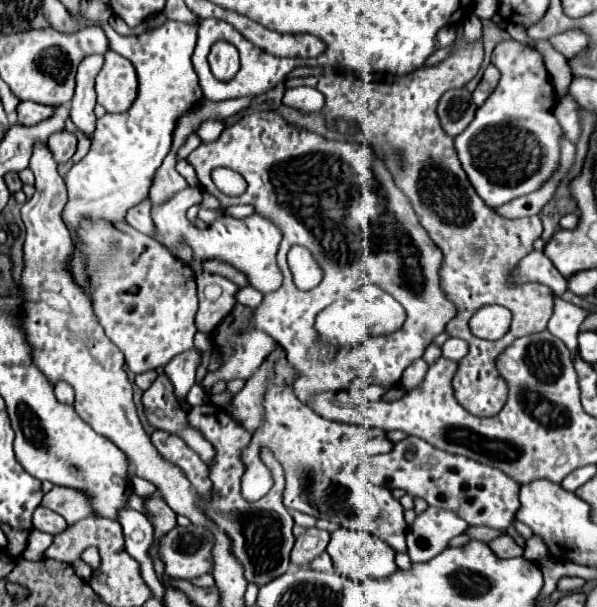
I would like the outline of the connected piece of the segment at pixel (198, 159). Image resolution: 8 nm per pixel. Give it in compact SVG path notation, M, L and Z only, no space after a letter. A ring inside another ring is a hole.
M254 111L254 113L250 113L250 115L244 115L238 123L226 127L226 129L222 131L222 135L220 135L216 141L212 141L212 143L202 143L198 149L194 149L194 151L186 157L186 161L194 167L194 171L196 171L196 175L198 175L198 181L200 181L200 187L202 187L206 193L218 197L224 209L230 207L230 205L236 205L236 203L248 203L248 205L252 205L256 211L260 211L262 215L268 215L272 221L276 221L276 223L280 225L280 229L284 231L284 239L282 239L280 249L278 249L278 267L280 267L282 273L284 273L284 283L282 283L282 287L280 287L278 291L264 295L264 301L252 311L252 319L250 319L252 325L250 325L250 327L268 333L270 337L274 337L274 339L284 347L288 363L290 363L294 369L300 371L300 377L298 377L298 379L294 381L294 385L292 385L294 393L296 393L300 399L304 399L304 395L312 395L312 391L350 391L350 389L364 389L364 387L368 387L368 385L372 385L372 383L374 383L374 385L390 385L390 387L396 385L396 383L400 381L404 369L406 369L412 361L416 361L416 359L420 359L420 357L424 355L424 349L434 341L436 335L440 335L440 333L444 331L446 323L456 315L454 303L452 303L452 301L446 297L446 293L440 289L440 267L442 267L442 261L444 261L442 251L434 245L434 241L430 239L430 235L426 233L426 229L420 225L420 221L418 221L418 217L416 217L416 213L414 213L414 209L412 209L412 205L410 205L410 199L396 187L396 183L394 183L394 179L392 179L388 167L386 167L384 163L380 163L380 159L374 155L374 151L372 151L370 145L360 145L360 143L350 143L350 141L330 141L330 139L324 139L324 137L318 135L318 133L312 133L312 131L306 131L306 129L300 129L300 127L288 123L278 111ZM216 167L228 167L228 169L234 169L236 173L240 173L240 175L246 179L246 183L248 183L246 191L244 191L242 195L238 195L238 197L230 197L230 195L220 193L220 191L216 189L216 185L212 183L212 177L210 177L210 173L212 173ZM292 245L304 245L304 247L308 247L308 249L314 253L314 259L316 259L316 261L320 263L320 267L324 269L324 279L322 279L322 283L320 283L318 287L314 287L314 289L310 289L310 291L300 291L300 289L296 289L296 285L294 285L294 281L292 281L292 273L290 273L288 263L286 263L286 253L290 251ZM364 283L374 283L374 285L378 285L380 289L384 289L386 293L390 293L390 295L404 307L404 311L406 311L406 321L404 321L404 325L402 325L398 331L390 333L390 335L368 337L366 343L360 343L360 345L356 345L356 347L346 347L346 349L335 348L320 341L319 335L316 329L314 329L314 319L316 319L316 315L318 315L324 307L332 305L336 299L340 299L342 295L346 295L348 291L352 291L352 289L356 289L356 287L362 287Z

